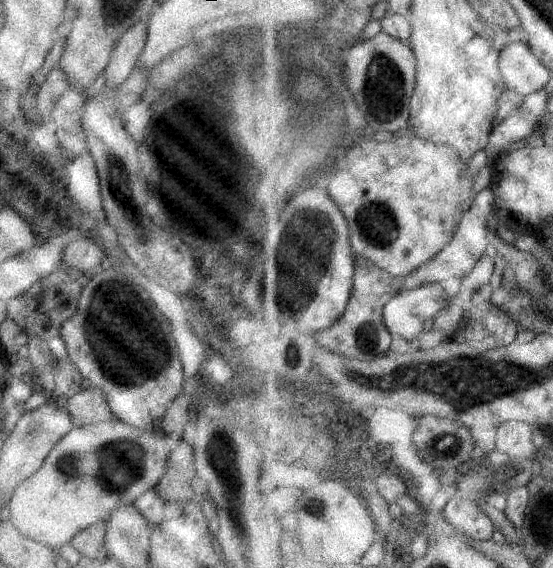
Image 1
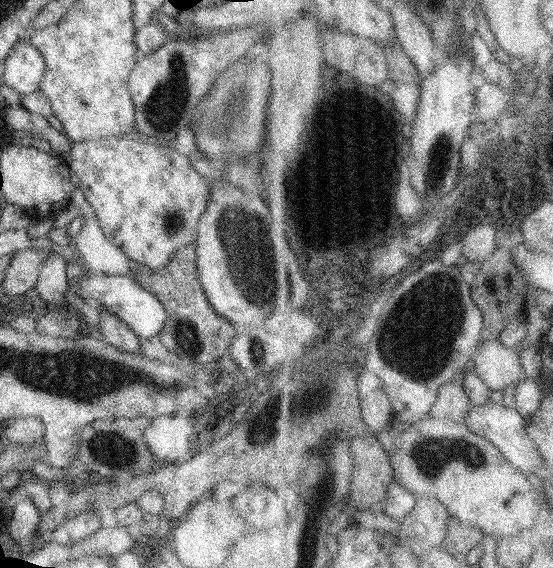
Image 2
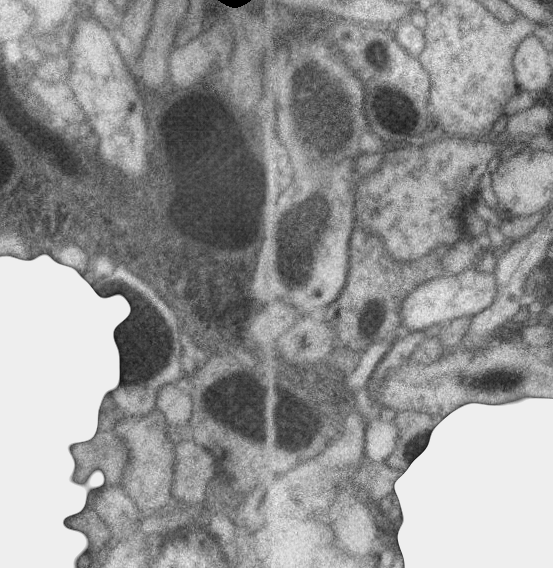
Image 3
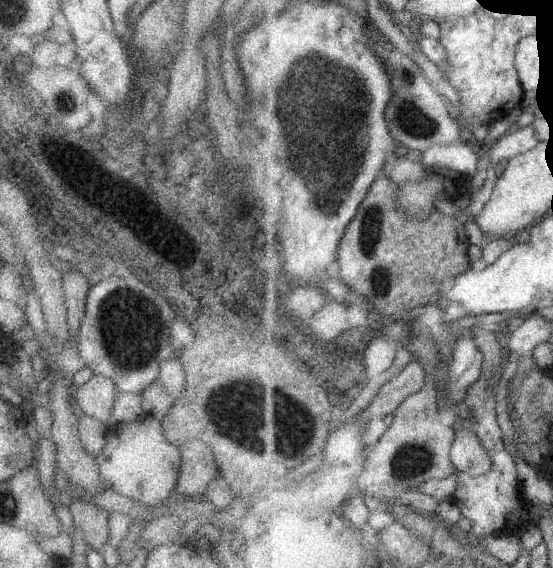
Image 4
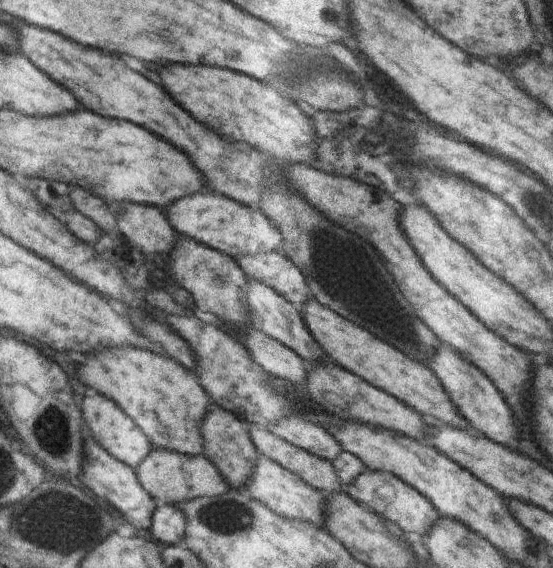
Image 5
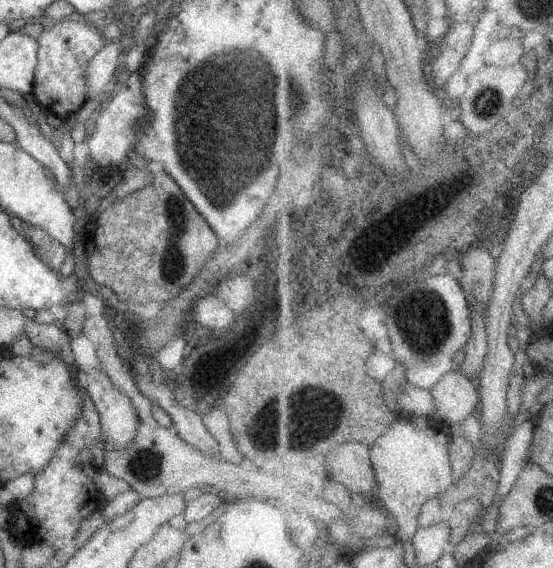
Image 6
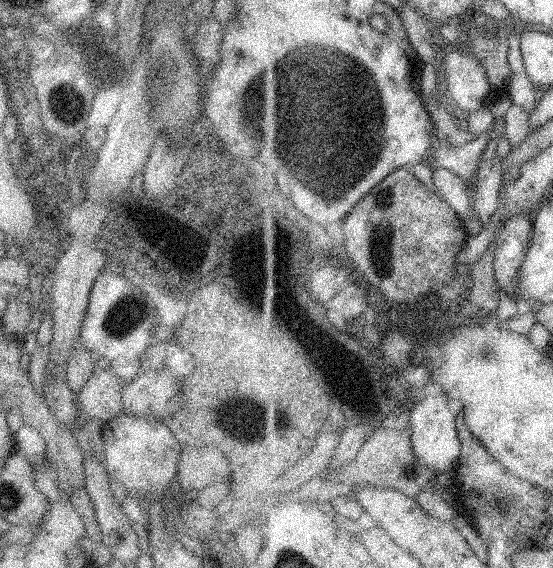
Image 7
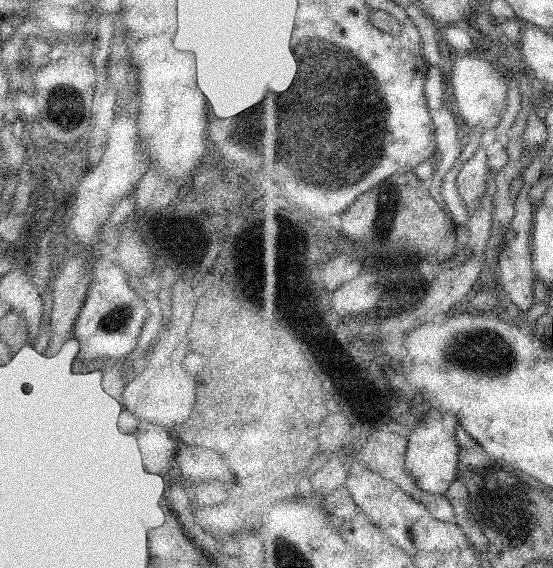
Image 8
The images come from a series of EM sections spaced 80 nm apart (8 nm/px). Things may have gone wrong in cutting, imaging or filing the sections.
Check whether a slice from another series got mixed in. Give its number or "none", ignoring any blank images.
5

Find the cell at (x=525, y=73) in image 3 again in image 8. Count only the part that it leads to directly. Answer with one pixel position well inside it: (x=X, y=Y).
(x=550, y=61)

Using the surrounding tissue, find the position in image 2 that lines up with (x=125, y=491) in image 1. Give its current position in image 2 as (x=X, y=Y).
(x=424, y=490)

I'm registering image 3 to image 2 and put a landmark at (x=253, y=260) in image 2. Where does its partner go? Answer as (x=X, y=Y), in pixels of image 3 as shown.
(x=296, y=256)

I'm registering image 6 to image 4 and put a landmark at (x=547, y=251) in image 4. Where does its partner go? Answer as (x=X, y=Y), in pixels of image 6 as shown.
(x=5, y=251)

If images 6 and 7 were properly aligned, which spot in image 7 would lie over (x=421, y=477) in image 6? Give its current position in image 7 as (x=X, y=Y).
(x=131, y=477)

